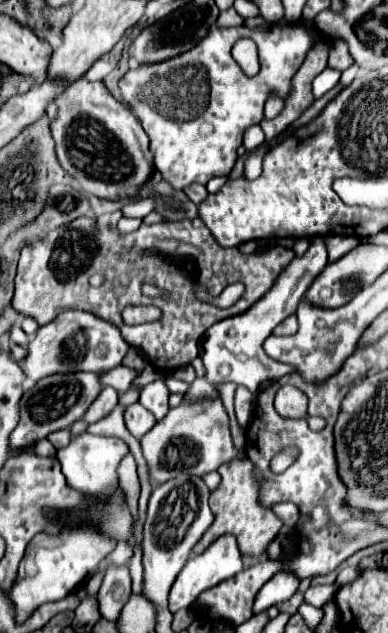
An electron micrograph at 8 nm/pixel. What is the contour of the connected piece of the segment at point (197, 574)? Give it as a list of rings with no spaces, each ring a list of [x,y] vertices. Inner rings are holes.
[[[222,535],[218,537],[202,555],[194,555],[188,559],[188,563],[184,565],[184,569],[180,571],[180,575],[176,577],[172,589],[170,589],[170,597],[168,597],[168,607],[172,613],[176,613],[178,609],[188,609],[202,591],[222,583],[224,579],[230,579],[234,577],[236,573],[242,571],[242,557],[240,557],[240,551],[238,551],[238,545],[236,545],[236,539],[234,535]]]

